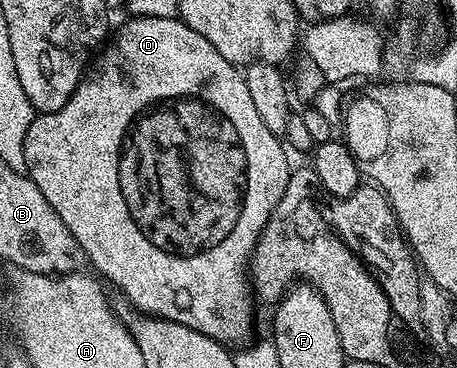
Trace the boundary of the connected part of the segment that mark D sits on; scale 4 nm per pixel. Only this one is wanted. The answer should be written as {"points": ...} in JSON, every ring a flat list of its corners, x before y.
{"points":[[131,17,128,20,115,43,108,42,98,52,66,105,56,111,36,114,32,119,29,133,25,133,26,175,34,181,37,189,41,189,41,193,45,193,45,201,57,209,57,217,65,221,69,233,73,233,77,245,81,245,87,254,88,264,92,268,95,266,136,311,189,325,189,329,197,329,197,333,205,333,205,337,224,345,246,344,252,338,256,307,249,286,249,264,259,234,265,229,277,201,281,201,281,193,285,193,289,174,288,152,280,136,273,134,257,117,253,97,249,97,249,89,245,89,240,68,225,61,225,57,221,57,221,53,217,53,201,33,193,33,193,29,178,17]]}

